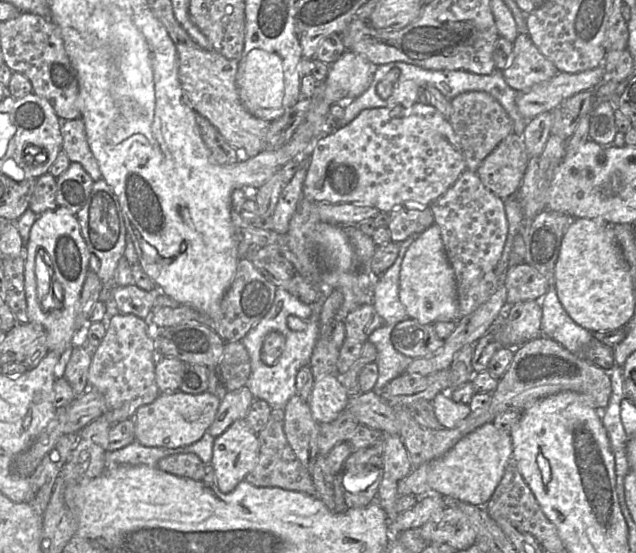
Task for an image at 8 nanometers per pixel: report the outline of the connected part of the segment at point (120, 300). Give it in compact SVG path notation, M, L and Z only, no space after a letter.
M134 284L119 287L113 290L113 300L121 314L133 314L143 320L148 320L159 289L145 291Z

